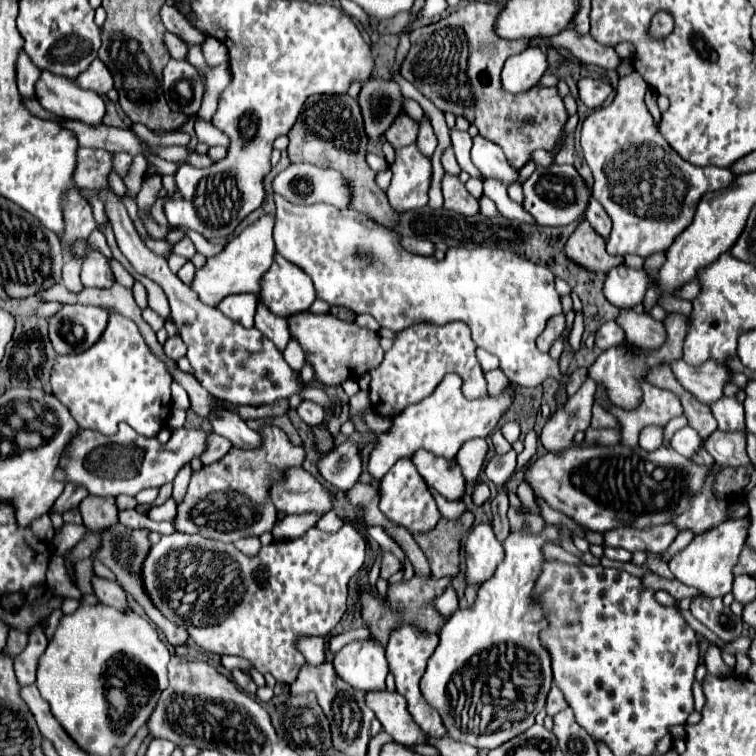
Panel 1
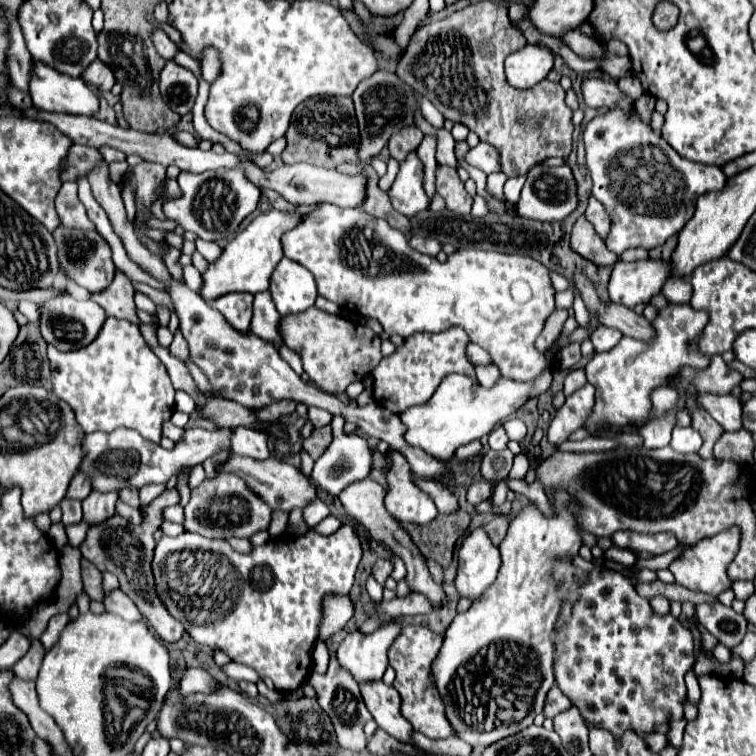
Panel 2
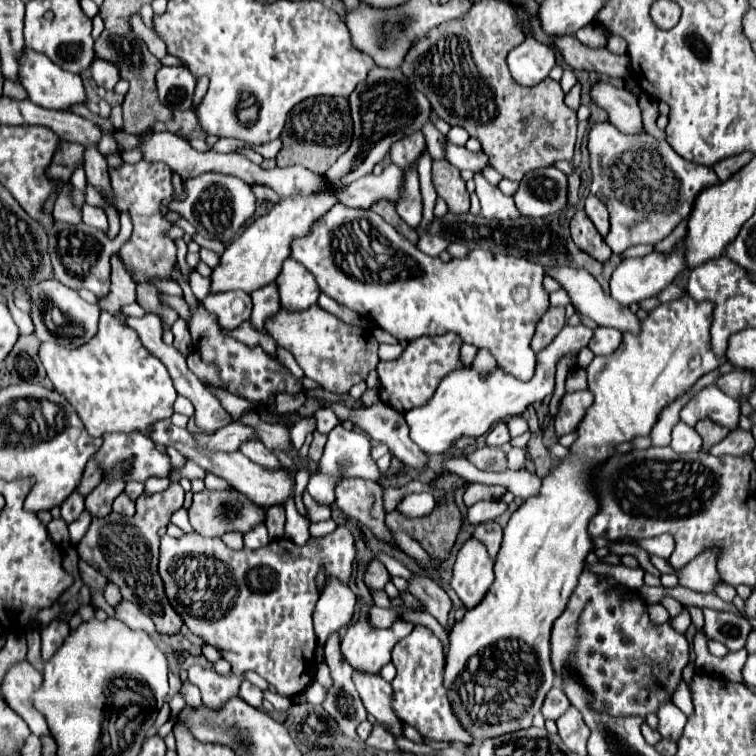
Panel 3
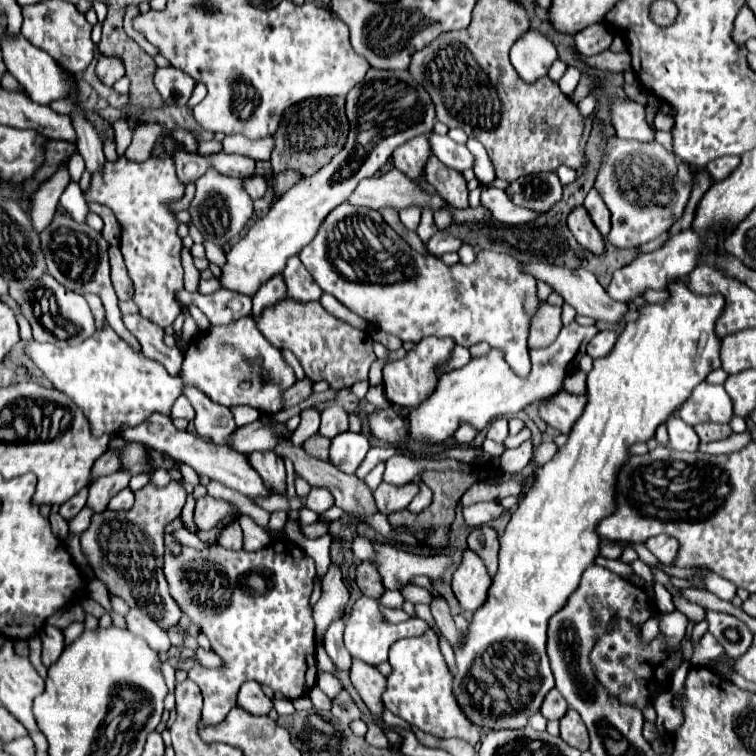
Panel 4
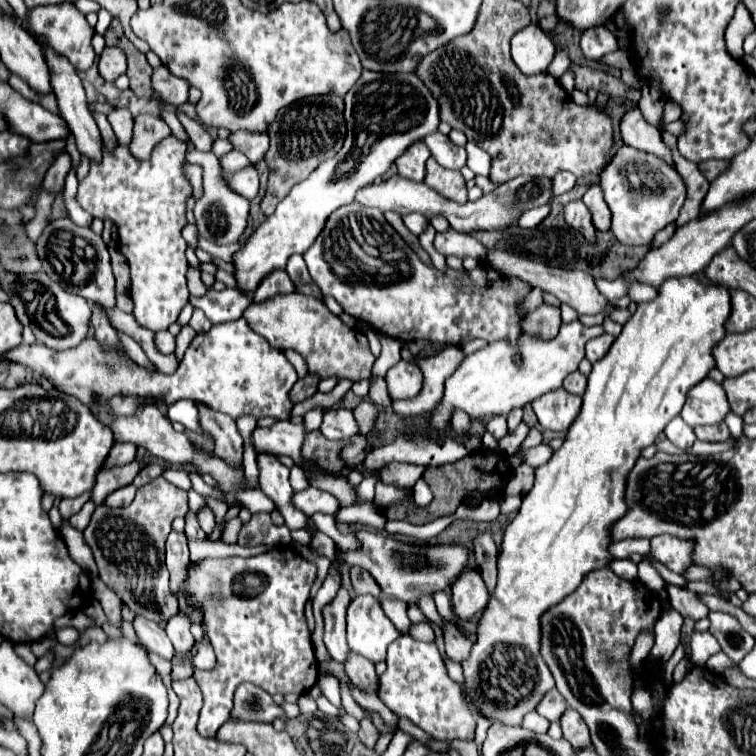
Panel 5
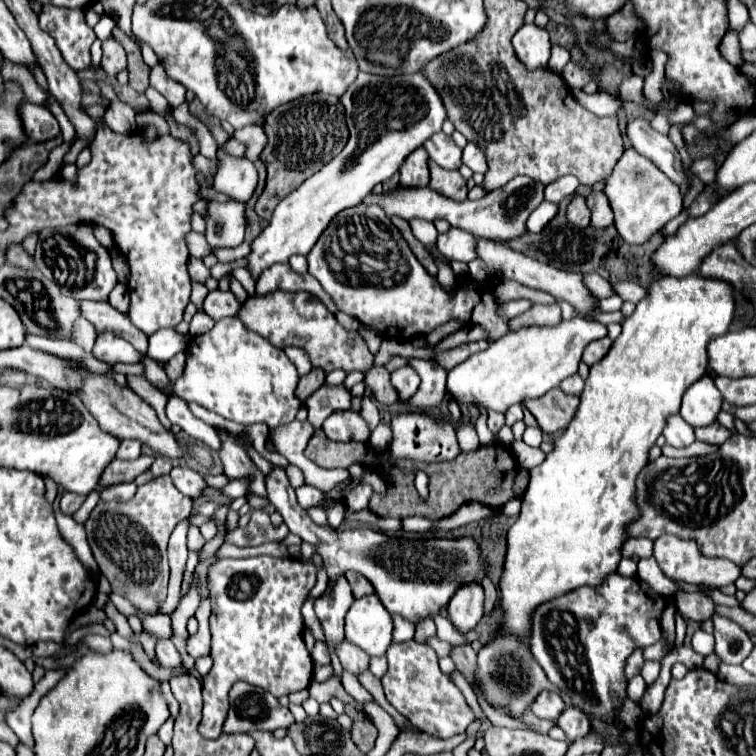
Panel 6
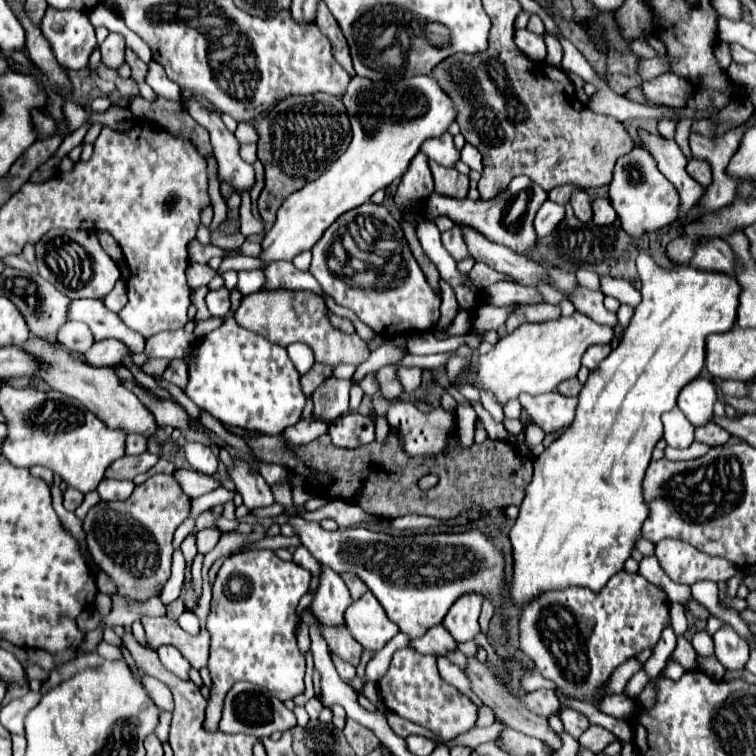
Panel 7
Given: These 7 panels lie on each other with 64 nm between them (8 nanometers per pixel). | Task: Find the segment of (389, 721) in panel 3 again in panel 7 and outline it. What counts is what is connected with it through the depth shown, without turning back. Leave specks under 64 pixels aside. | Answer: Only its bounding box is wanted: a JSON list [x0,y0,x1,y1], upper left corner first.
[322,628,362,666]

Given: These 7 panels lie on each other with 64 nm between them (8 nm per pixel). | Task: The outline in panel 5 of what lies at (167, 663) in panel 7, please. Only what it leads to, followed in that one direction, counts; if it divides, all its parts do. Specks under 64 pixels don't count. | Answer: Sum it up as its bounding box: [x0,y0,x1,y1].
[132,616,174,660]

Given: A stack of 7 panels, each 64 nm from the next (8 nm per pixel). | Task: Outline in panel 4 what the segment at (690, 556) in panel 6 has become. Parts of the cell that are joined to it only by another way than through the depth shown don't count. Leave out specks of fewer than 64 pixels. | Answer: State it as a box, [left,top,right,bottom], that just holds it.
[646,534,678,564]

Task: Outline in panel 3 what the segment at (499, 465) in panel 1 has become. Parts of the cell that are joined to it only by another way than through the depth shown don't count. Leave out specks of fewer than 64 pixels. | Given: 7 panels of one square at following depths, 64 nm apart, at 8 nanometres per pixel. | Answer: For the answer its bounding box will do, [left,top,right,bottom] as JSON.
[468,446,508,472]

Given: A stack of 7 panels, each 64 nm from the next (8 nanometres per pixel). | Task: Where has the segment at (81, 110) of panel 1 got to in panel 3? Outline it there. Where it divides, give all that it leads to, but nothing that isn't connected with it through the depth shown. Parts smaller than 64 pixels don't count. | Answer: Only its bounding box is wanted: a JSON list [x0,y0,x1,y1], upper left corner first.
[20,48,88,110]

